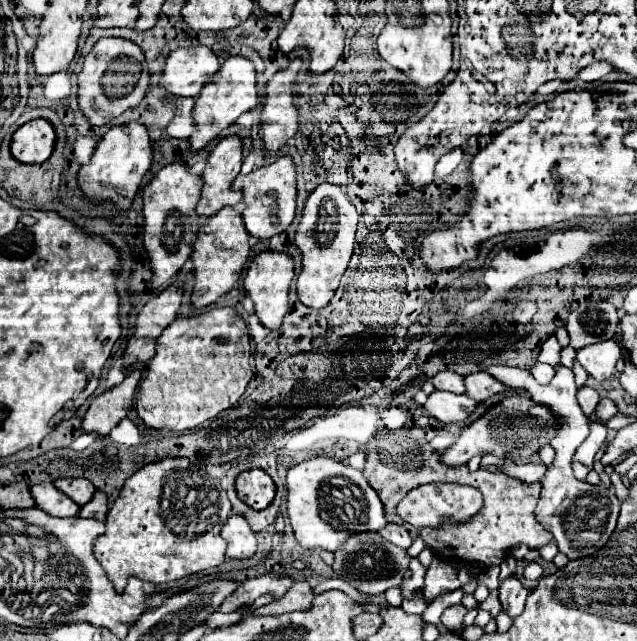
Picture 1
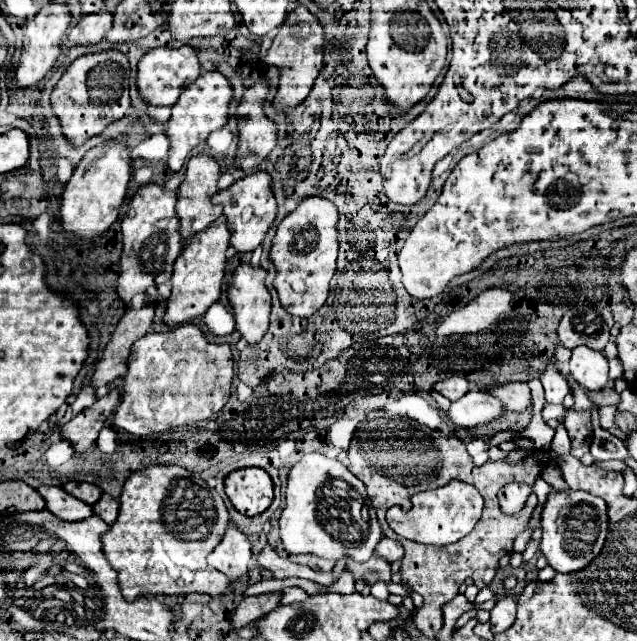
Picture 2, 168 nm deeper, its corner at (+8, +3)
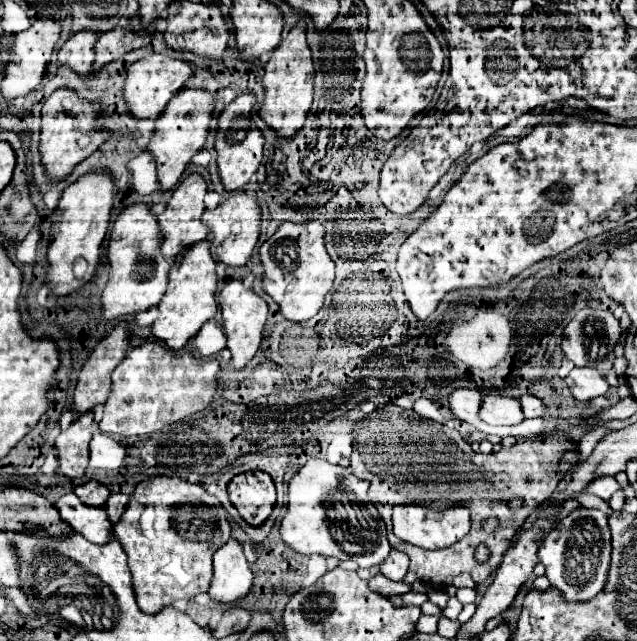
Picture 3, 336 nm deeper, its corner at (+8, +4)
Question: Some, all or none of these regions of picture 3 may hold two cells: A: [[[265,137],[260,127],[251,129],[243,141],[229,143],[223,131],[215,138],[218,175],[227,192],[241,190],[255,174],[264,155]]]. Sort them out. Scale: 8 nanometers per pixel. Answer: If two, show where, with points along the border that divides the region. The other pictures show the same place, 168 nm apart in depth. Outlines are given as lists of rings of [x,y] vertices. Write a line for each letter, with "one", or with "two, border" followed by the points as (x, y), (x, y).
A: one

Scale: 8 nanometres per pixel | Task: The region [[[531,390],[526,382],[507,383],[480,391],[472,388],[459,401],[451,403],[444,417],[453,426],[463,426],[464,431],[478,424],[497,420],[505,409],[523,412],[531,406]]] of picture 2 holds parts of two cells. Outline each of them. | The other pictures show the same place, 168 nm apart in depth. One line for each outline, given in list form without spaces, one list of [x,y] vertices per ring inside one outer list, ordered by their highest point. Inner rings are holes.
[[[526,382],[507,383],[487,388],[488,394],[503,402],[505,409],[523,412],[531,406],[531,390]]]
[[[472,388],[459,401],[451,403],[444,417],[453,426],[463,426],[464,431],[476,427],[478,424],[489,424],[497,420],[505,412],[501,400],[487,391]]]

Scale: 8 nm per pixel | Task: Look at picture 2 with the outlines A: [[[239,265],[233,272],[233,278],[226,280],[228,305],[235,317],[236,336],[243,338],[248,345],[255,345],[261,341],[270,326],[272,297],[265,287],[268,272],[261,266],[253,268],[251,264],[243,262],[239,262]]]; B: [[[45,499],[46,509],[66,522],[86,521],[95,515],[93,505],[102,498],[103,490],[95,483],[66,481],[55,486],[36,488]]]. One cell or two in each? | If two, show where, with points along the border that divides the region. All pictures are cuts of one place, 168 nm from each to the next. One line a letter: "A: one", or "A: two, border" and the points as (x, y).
A: one
B: two, border (61, 484), (66, 491), (92, 506)

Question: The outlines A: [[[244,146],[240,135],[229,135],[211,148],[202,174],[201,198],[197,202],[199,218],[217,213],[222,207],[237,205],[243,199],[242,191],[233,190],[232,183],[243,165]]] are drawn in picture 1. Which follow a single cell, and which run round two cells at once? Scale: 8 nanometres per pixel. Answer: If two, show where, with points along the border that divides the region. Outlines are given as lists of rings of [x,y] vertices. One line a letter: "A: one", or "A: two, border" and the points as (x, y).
A: one

